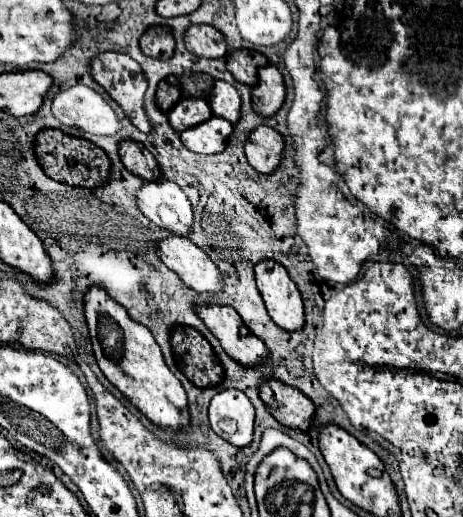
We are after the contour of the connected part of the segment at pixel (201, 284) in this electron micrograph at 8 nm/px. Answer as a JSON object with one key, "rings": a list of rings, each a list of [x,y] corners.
{"rings":[[[169,236],[165,240],[159,242],[159,258],[163,260],[163,264],[169,266],[169,270],[173,270],[181,282],[187,288],[195,288],[195,292],[209,292],[209,294],[219,294],[223,292],[223,276],[217,268],[217,264],[213,260],[209,260],[209,256],[197,248],[189,238],[181,238],[181,236]]]}

